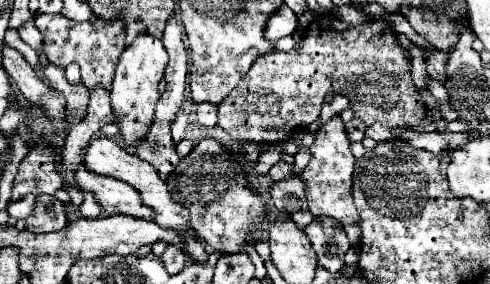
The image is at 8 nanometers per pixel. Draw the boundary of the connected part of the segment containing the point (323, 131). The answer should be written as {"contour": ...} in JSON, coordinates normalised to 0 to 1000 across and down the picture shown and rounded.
{"contour":[[[692,405],[676,412],[655,454],[647,461],[647,496],[635,518],[635,567],[618,595],[614,623],[627,644],[627,708],[631,743],[643,764],[680,764],[696,792],[733,785],[733,743],[716,694],[716,623],[720,623],[720,581],[724,553],[712,525],[712,489],[704,461],[704,433]]]}

